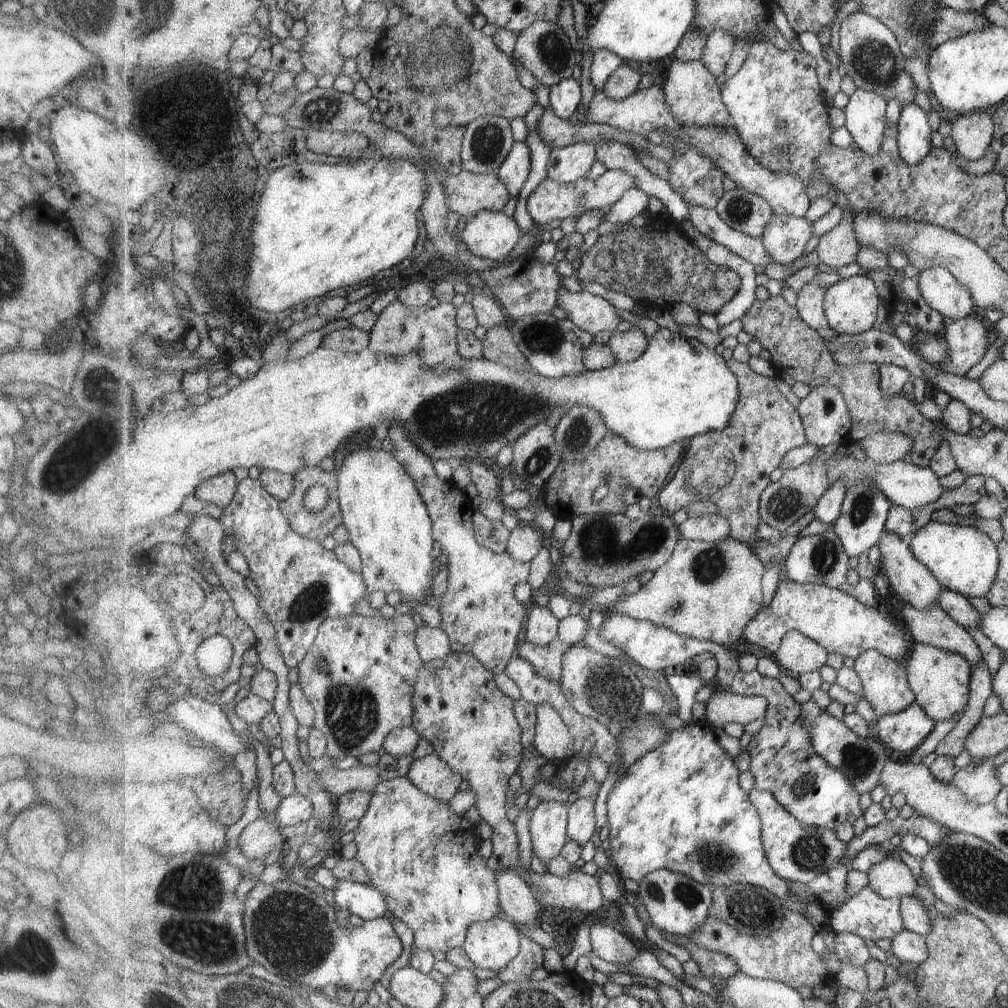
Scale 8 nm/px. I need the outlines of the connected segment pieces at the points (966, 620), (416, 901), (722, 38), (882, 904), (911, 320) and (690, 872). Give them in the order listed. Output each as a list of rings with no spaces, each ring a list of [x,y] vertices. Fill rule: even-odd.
[[[945,589],[938,601],[945,612],[947,612],[960,626],[967,629],[980,629],[982,614],[973,608],[969,598],[963,594]]]
[[[408,777],[382,781],[373,794],[367,815],[359,822],[354,838],[358,848],[356,858],[370,873],[370,884],[388,896],[390,913],[412,930],[412,951],[449,953],[457,946],[464,947],[473,924],[492,920],[502,913],[497,872],[488,866],[488,860],[479,856],[477,826],[453,812],[446,801],[422,792]]]
[[[718,29],[708,35],[702,62],[717,78],[726,72],[727,64],[732,60],[736,39],[727,30]]]
[[[870,885],[861,890],[855,897],[839,909],[830,912],[831,928],[836,934],[854,933],[865,941],[873,943],[884,938],[893,939],[904,932],[904,918],[902,916],[901,899],[885,899]]]
[[[852,263],[837,269],[837,271],[840,279],[855,277],[860,272],[876,282],[876,286],[880,290],[880,298],[884,306],[890,310],[890,322],[895,326],[895,330],[901,324],[909,324],[912,328],[915,328],[916,332],[928,333],[929,335],[941,335],[945,332],[949,321],[925,301],[920,290],[921,271],[910,263],[899,270],[889,266],[875,271],[861,270],[857,263]]]
[[[705,719],[695,724],[691,722],[678,730],[670,730],[668,740],[664,744],[661,744],[661,747],[649,752],[620,777],[620,780],[614,785],[613,791],[607,800],[610,828],[608,840],[610,843],[611,859],[618,869],[619,876],[623,880],[626,878],[632,879],[638,884],[650,873],[660,869],[668,869],[675,873],[685,874],[686,876],[692,877],[696,882],[709,885],[713,888],[729,887],[733,884],[747,884],[768,889],[783,902],[789,895],[792,895],[791,884],[789,884],[787,879],[779,877],[769,863],[768,854],[765,851],[764,841],[762,840],[763,825],[760,813],[757,811],[756,806],[752,804],[750,794],[741,788],[741,784],[739,784],[741,770],[737,768],[734,758],[729,756],[727,750],[719,744],[719,738],[717,738],[714,729],[715,727]]]

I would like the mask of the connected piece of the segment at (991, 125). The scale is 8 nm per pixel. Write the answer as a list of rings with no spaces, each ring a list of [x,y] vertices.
[[[984,111],[971,115],[961,115],[952,122],[951,137],[956,146],[956,154],[969,161],[985,156],[996,136],[994,116]]]

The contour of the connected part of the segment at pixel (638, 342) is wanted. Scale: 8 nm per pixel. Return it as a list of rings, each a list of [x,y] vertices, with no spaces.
[[[634,325],[632,330],[612,334],[607,345],[612,349],[613,355],[621,363],[637,361],[648,348],[645,332]]]

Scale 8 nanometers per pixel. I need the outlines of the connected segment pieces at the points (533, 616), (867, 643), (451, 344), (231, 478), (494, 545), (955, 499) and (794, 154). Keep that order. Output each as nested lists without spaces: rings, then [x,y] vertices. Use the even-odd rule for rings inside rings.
[[[534,604],[526,624],[524,640],[545,647],[559,637],[561,622],[548,607]]]
[[[785,579],[778,583],[776,593],[769,606],[763,608],[760,615],[748,625],[744,633],[744,639],[775,654],[781,648],[784,637],[792,631],[801,632],[814,642],[821,644],[829,653],[840,654],[842,657],[852,657],[855,660],[863,652],[874,649],[883,653],[885,657],[904,662],[905,654],[911,652],[914,642],[913,638],[909,640],[909,634],[903,630],[901,625],[891,622],[890,618],[886,618],[885,614],[881,614],[876,606],[865,605],[851,594],[826,585],[800,584]]]
[[[399,300],[387,306],[378,316],[378,322],[370,333],[370,350],[387,355],[405,355],[413,352],[423,352],[424,364],[427,368],[440,367],[441,362],[449,360],[458,353],[458,335],[460,329],[457,323],[458,309],[449,304],[439,304],[435,308],[421,306],[410,308]]]
[[[227,472],[211,479],[205,480],[200,487],[196,489],[195,496],[206,503],[213,503],[222,510],[232,504],[236,496],[239,480],[233,472]]]
[[[475,510],[473,523],[477,532],[477,541],[484,548],[495,553],[507,551],[512,531],[503,522],[500,522],[500,520],[489,520],[485,514]]]
[[[982,475],[968,476],[962,486],[946,491],[941,500],[935,504],[935,508],[941,511],[941,508],[953,508],[953,506],[974,506],[986,494],[985,480],[987,477]]]
[[[767,40],[755,41],[750,46],[749,57],[743,64],[743,68],[723,84],[722,97],[733,118],[733,128],[739,134],[748,152],[764,168],[771,169],[775,173],[792,173],[799,176],[812,200],[834,192],[837,196],[836,205],[845,210],[850,206],[850,199],[830,183],[816,164],[818,157],[831,145],[831,134],[836,130],[831,126],[829,108],[821,95],[822,87],[817,68],[817,60],[805,50],[804,52],[795,52],[795,50],[784,52]]]

